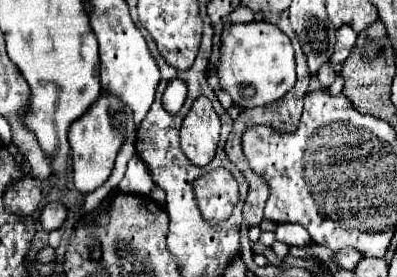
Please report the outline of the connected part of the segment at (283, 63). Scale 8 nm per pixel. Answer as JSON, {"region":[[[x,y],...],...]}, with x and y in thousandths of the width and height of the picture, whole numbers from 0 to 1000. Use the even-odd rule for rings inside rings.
{"region":[[[630,79],[589,87],[559,108],[559,181],[549,224],[554,310],[569,325],[589,375],[610,390],[670,383],[710,354],[746,296],[746,231],[730,137],[690,87]]]}

